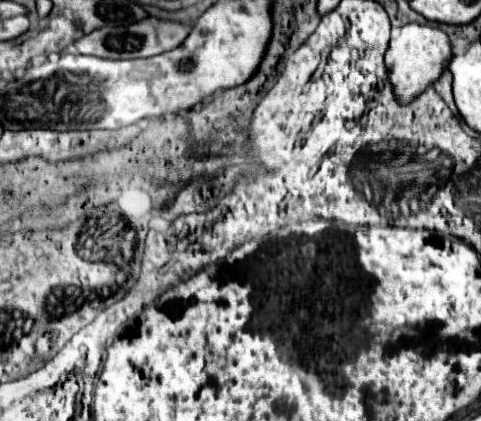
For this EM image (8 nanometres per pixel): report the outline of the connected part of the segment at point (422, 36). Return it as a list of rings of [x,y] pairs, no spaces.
[[[415,22],[401,26],[399,34],[391,38],[389,48],[385,52],[385,64],[387,64],[389,76],[391,76],[389,80],[397,92],[399,102],[411,102],[417,94],[421,94],[421,90],[431,86],[441,76],[443,66],[447,64],[451,56],[451,46],[447,40],[449,38],[443,30],[435,26],[415,24]]]

